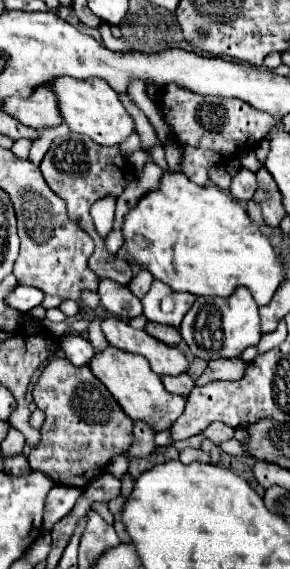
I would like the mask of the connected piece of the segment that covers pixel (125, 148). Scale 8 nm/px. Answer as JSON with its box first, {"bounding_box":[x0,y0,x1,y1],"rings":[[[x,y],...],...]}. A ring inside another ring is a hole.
{"bounding_box":[120,131,140,158],"rings":[[[134,131],[126,141],[120,144],[120,153],[122,156],[128,158],[133,152],[140,149],[139,135]]]}

